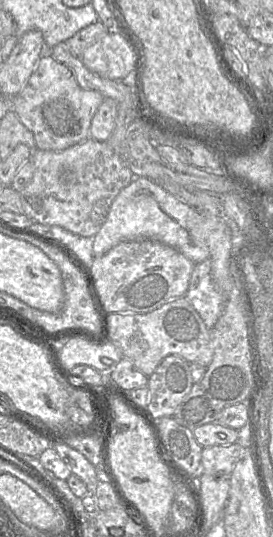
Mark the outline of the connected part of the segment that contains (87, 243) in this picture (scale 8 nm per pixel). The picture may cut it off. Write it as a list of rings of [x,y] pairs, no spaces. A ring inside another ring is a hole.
[[[35,223],[24,227],[29,227],[40,234],[55,238],[66,244],[77,255],[83,265],[90,269],[92,262],[95,259],[92,250],[94,237],[83,237],[60,226],[41,223]]]

